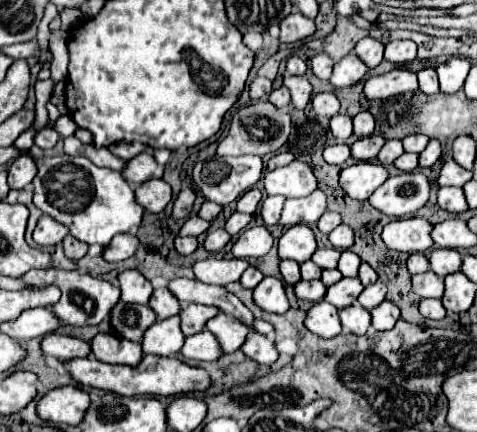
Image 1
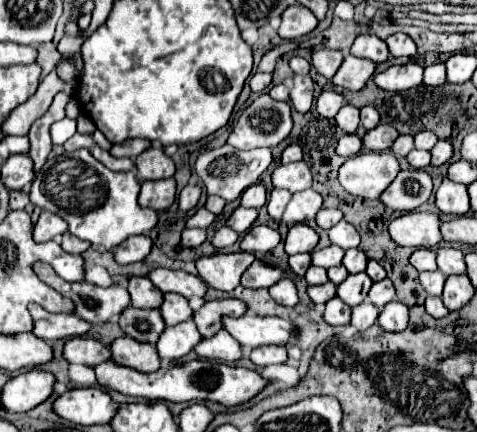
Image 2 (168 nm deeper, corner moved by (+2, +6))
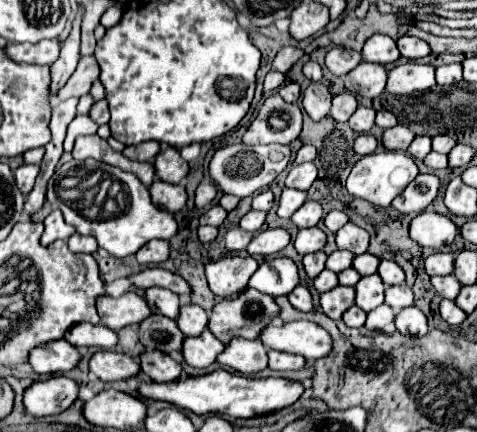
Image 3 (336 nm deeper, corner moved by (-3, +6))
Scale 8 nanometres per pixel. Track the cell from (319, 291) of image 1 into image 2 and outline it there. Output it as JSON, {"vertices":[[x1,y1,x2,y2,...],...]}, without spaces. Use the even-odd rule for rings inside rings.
{"vertices":[[327,282,327,284,319,284,319,286,309,286,307,294,315,304,325,304,329,298,335,296,335,284]]}

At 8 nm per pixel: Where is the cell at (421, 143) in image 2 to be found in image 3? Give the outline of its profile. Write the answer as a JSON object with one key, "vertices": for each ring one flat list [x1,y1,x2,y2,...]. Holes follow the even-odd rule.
{"vertices":[[434,136,432,138,432,148,436,152,442,152,442,154,448,154,450,148,456,146,456,140,452,140,450,136]]}

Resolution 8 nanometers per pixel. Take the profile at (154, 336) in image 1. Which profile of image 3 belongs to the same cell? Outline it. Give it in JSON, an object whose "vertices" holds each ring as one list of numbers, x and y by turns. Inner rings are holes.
{"vertices":[[206,328,202,336,196,338,186,338,182,346,182,356,184,360,194,366,194,368,208,368,210,364,216,362,216,356,224,350,226,346,212,336,212,332]]}

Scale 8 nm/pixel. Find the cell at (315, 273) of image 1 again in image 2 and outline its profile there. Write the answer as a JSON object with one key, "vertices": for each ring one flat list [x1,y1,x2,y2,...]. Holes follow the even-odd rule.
{"vertices":[[311,266,311,268,307,270,307,274,305,274,305,280,307,280,307,284,323,284,323,282,329,280,329,278,327,278,327,270,317,268,317,266]]}

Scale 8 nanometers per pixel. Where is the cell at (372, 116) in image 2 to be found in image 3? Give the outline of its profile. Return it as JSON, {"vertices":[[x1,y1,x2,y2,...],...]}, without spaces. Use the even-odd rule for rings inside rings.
{"vertices":[[388,110,376,112,376,126,380,126,380,128,386,130,386,128,392,128,396,124,398,124,398,120,396,120,396,116,392,112,388,112]]}

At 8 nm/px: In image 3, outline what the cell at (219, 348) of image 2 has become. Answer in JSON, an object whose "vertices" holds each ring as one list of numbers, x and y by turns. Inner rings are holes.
{"vertices":[[234,338,218,356,218,364,242,376,252,376,268,366,268,350,260,340]]}

